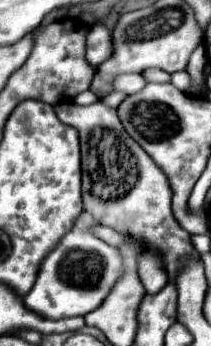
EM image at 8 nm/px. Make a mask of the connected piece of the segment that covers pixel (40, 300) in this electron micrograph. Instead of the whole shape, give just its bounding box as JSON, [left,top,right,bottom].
[24,212,122,320]

